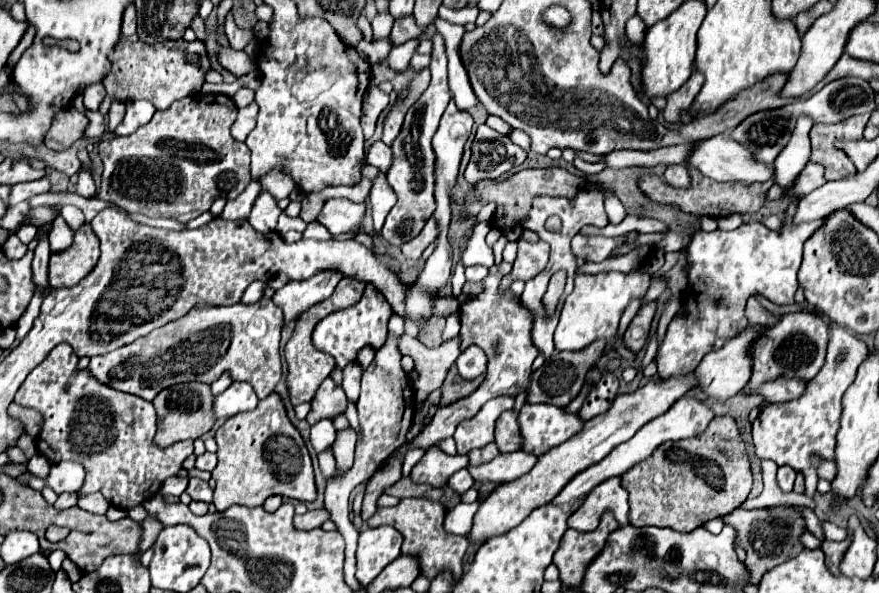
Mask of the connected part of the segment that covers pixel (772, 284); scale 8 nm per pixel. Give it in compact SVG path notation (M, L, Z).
M791 203L787 207L781 233L753 222L743 223L733 231L715 229L711 233L699 231L693 235L689 243L689 293L693 293L695 305L685 317L679 315L669 323L667 335L657 353L657 375L661 379L689 375L707 353L717 351L729 339L745 331L749 323L743 313L743 303L751 295L761 293L781 305L795 303L803 243L821 225L821 221L793 225L791 215L795 213L795 205L797 203Z

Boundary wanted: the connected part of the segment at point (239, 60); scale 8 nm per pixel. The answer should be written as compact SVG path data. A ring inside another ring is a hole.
M225 47L219 53L219 59L221 59L221 65L235 75L243 75L245 71L255 71L257 69L257 61L249 55L245 55L245 51L235 51L235 49Z

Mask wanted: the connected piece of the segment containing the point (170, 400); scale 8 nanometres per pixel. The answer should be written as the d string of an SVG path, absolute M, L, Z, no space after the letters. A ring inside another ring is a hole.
M179 383L175 387L163 389L159 393L159 397L153 399L153 407L157 411L155 445L167 447L167 445L173 445L175 441L197 439L203 433L207 433L215 423L211 405L213 405L213 395L209 391L209 385L205 385L205 383Z

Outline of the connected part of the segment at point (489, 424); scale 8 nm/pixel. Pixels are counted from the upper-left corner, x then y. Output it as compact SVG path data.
M495 397L483 405L480 411L473 417L461 423L461 433L455 433L453 439L457 443L457 453L467 455L471 449L485 447L493 441L493 429L495 419L513 407L513 397Z

